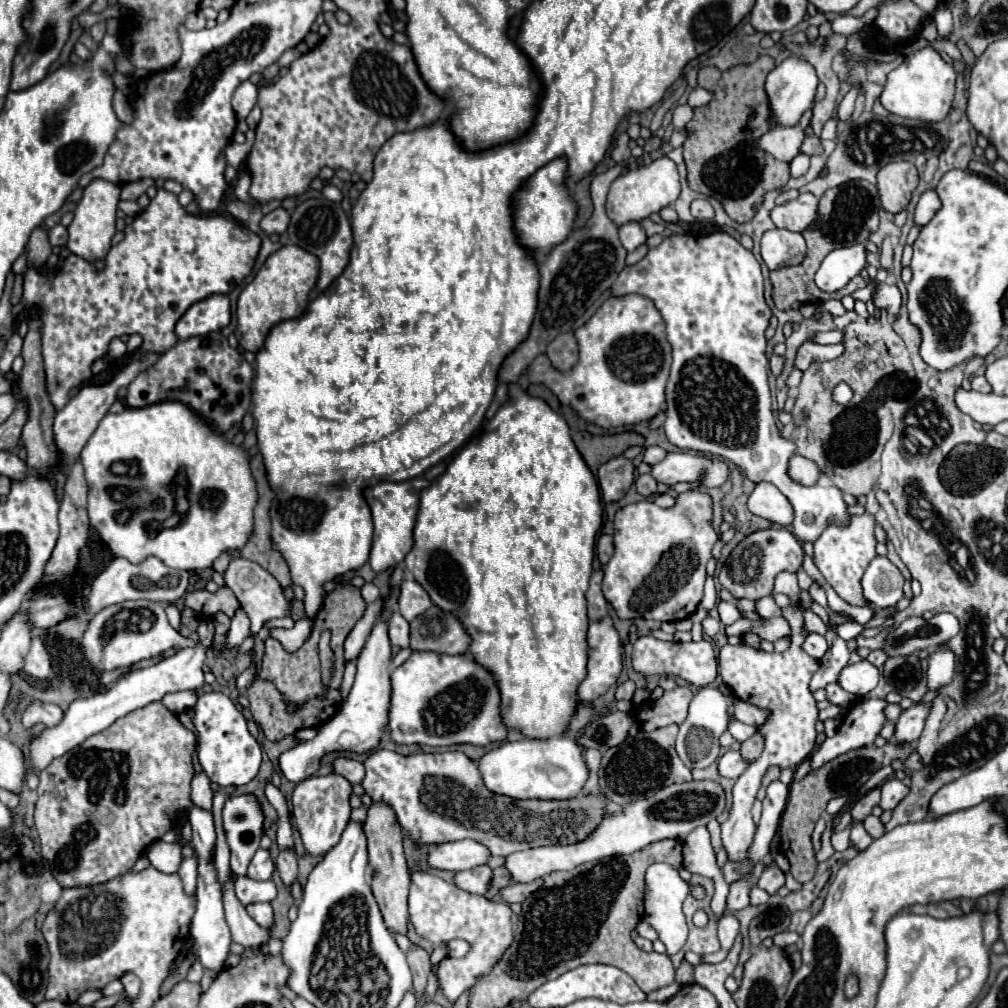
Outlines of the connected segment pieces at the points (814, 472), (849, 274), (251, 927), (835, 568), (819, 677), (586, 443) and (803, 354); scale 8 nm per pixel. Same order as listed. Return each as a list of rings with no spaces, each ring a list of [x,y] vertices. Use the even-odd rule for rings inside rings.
[[[797,454],[791,456],[787,472],[789,472],[791,480],[795,480],[795,482],[799,482],[803,486],[813,486],[821,476],[817,464],[813,464],[811,460],[807,460],[803,456],[797,456]]]
[[[863,244],[833,250],[817,270],[815,284],[825,292],[841,290],[853,276],[861,272],[861,268],[865,268],[865,254],[867,250]]]
[[[233,880],[227,882],[225,886],[225,894],[223,894],[223,904],[225,904],[225,918],[227,924],[231,928],[231,938],[237,944],[243,944],[245,948],[251,948],[255,944],[267,942],[269,940],[269,932],[265,932],[245,910],[245,906],[235,898],[233,892]]]
[[[871,514],[863,516],[851,516],[849,528],[827,528],[817,540],[815,540],[815,550],[813,550],[813,562],[827,580],[827,584],[849,604],[853,606],[871,606],[863,594],[861,594],[861,576],[869,562],[873,560],[875,552],[875,536],[873,536],[873,526],[875,520]]]
[[[831,628],[825,634],[825,640],[829,644],[829,650],[825,652],[825,656],[819,660],[819,670],[815,672],[809,688],[811,692],[815,692],[817,688],[825,688],[831,682],[837,682],[841,670],[847,666],[849,662],[849,650],[845,646],[845,640],[841,640]]]
[[[625,432],[625,434],[617,434],[617,436],[593,436],[593,438],[585,436],[585,438],[579,438],[579,434],[575,434],[575,442],[577,442],[577,450],[581,452],[585,464],[595,474],[601,464],[609,462],[611,458],[621,456],[627,448],[641,446],[643,436],[633,434],[633,432]]]
[[[805,342],[799,352],[797,352],[797,360],[795,360],[795,368],[799,370],[807,370],[811,366],[811,362],[815,360],[835,360],[845,352],[843,344],[829,344],[829,346],[821,346],[821,344],[813,344],[813,342]]]

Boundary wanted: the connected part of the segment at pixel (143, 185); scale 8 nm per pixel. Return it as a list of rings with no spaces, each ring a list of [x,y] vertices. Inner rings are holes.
[[[147,178],[137,182],[124,184],[121,187],[121,200],[137,200],[141,194],[145,193],[149,187],[155,184],[155,180]]]

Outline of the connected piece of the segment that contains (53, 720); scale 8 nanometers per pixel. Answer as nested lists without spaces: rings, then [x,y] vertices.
[[[31,700],[25,708],[25,712],[21,714],[21,722],[25,728],[33,728],[35,724],[53,726],[61,720],[61,716],[63,716],[63,710],[59,706],[43,704],[39,700]]]

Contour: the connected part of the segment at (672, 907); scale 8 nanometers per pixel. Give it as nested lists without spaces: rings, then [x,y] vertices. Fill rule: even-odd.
[[[663,862],[649,866],[647,878],[645,878],[645,916],[643,920],[649,922],[657,930],[659,940],[667,946],[667,954],[679,952],[687,940],[687,922],[685,922],[685,914],[681,912],[681,906],[687,894],[689,894],[689,886],[687,882],[679,878],[679,872],[673,866],[663,864]]]

